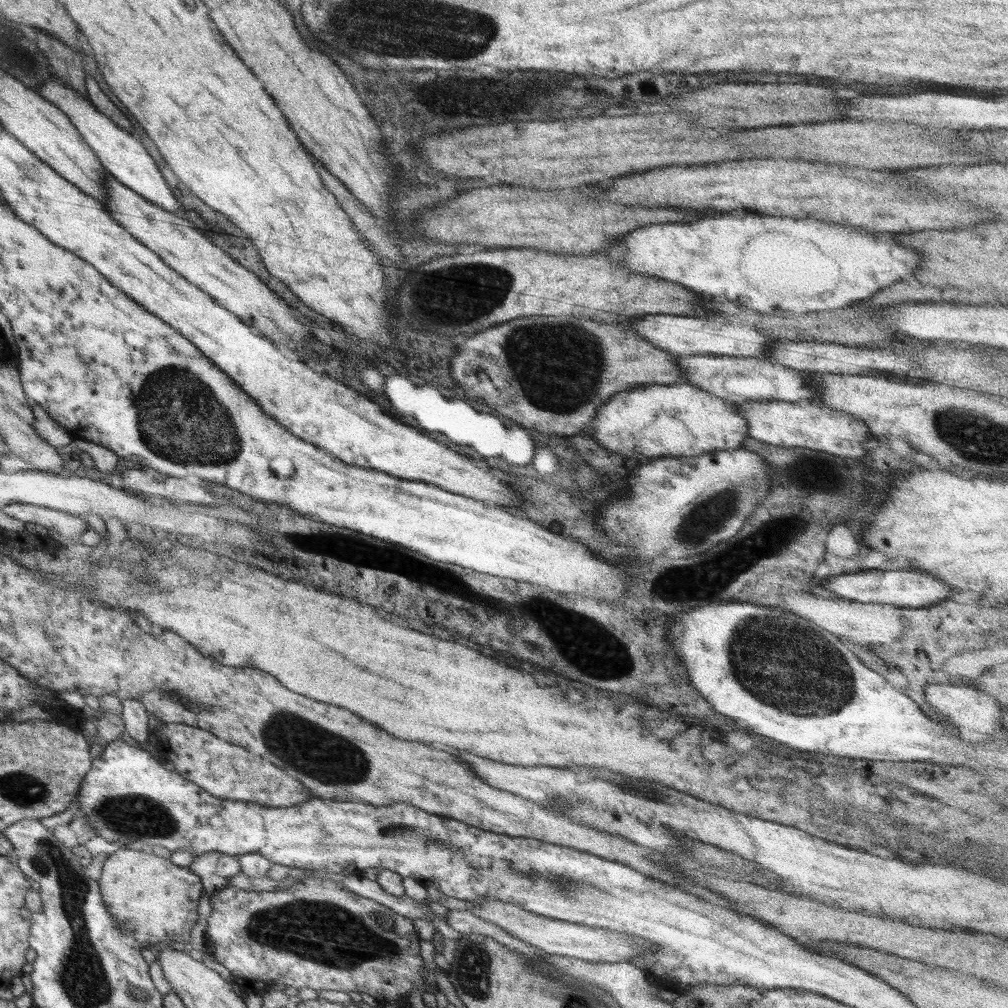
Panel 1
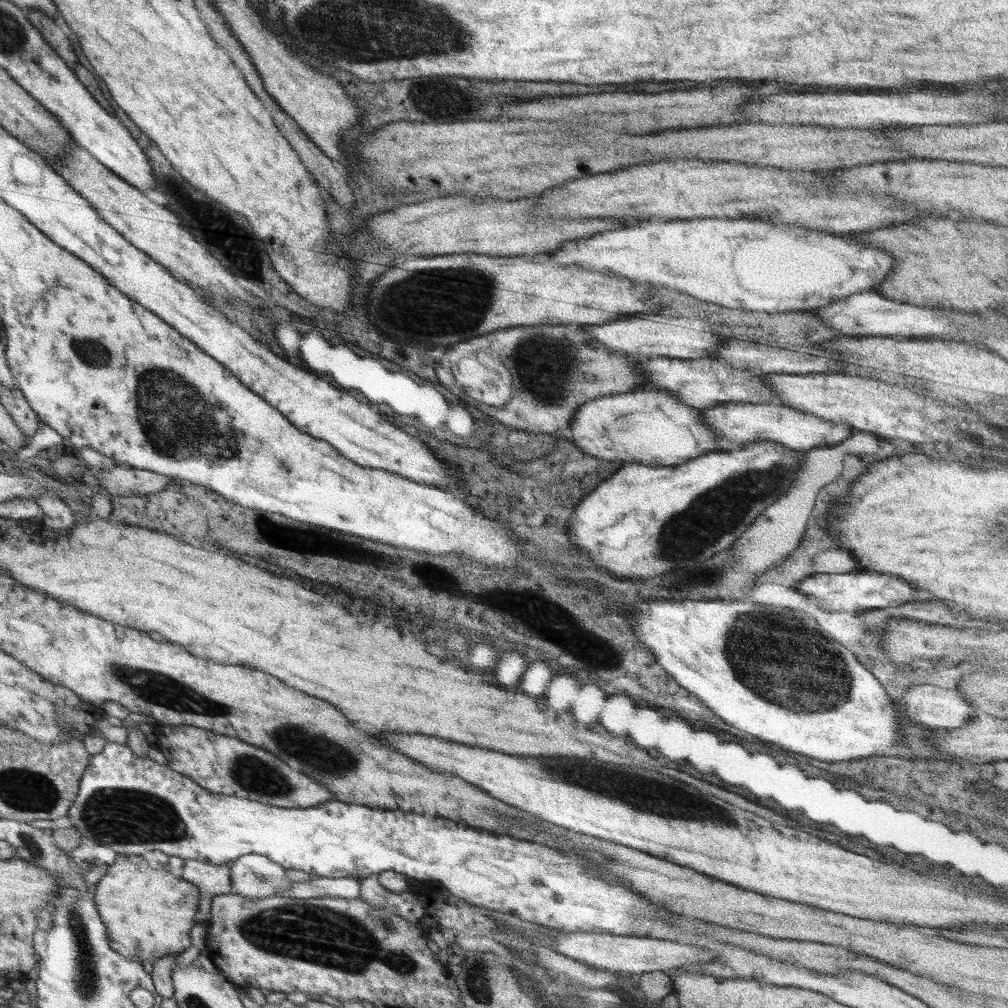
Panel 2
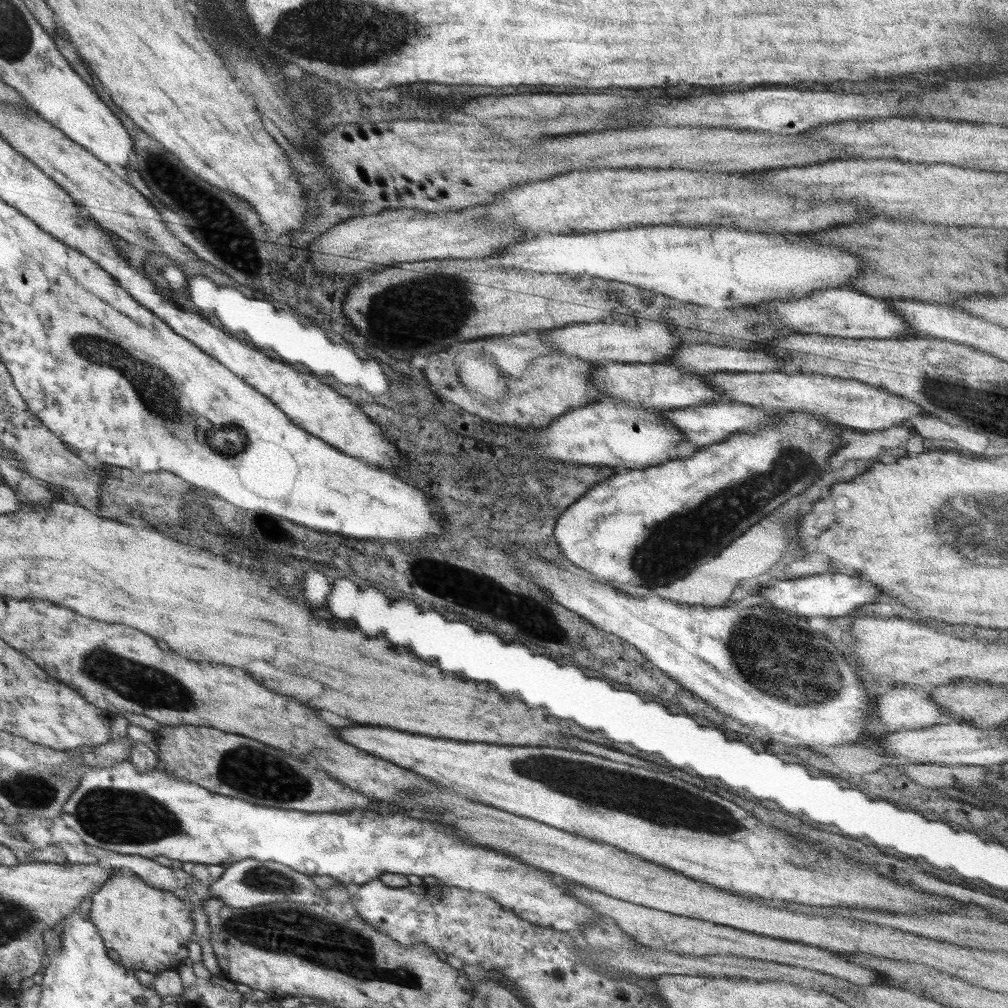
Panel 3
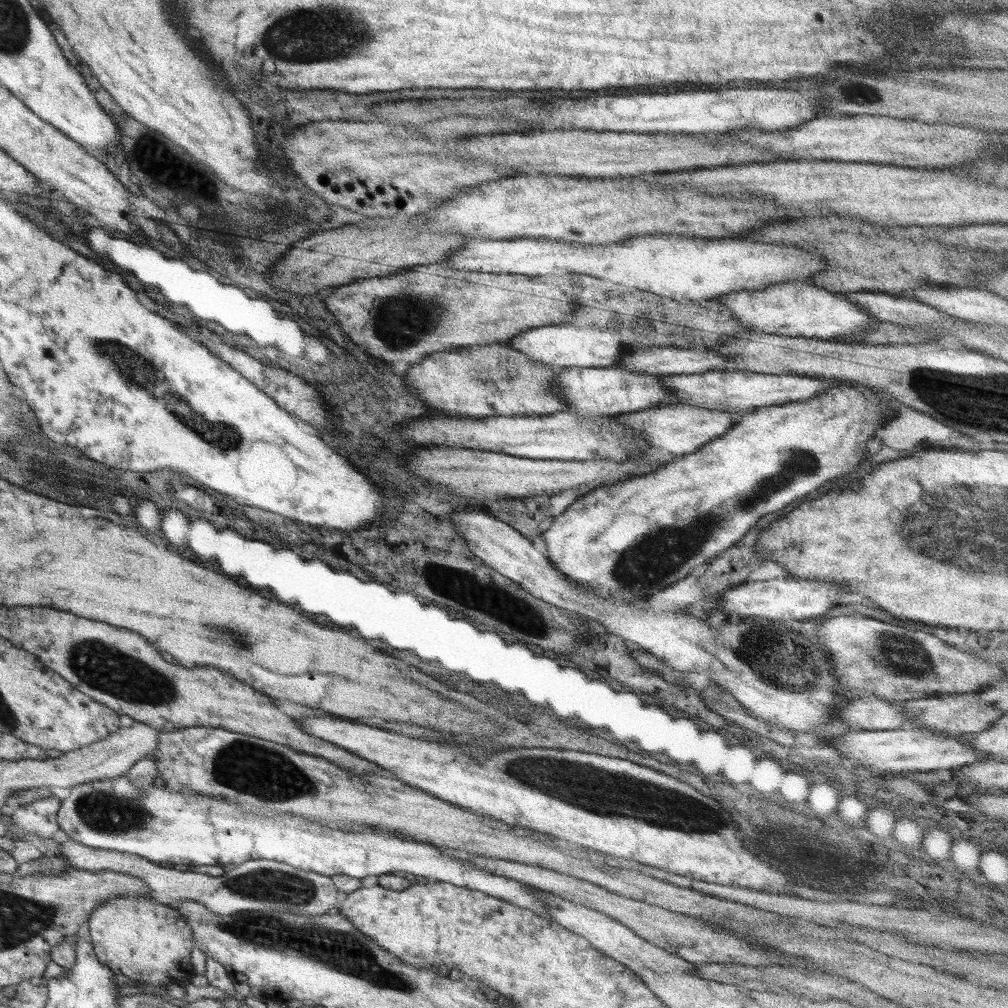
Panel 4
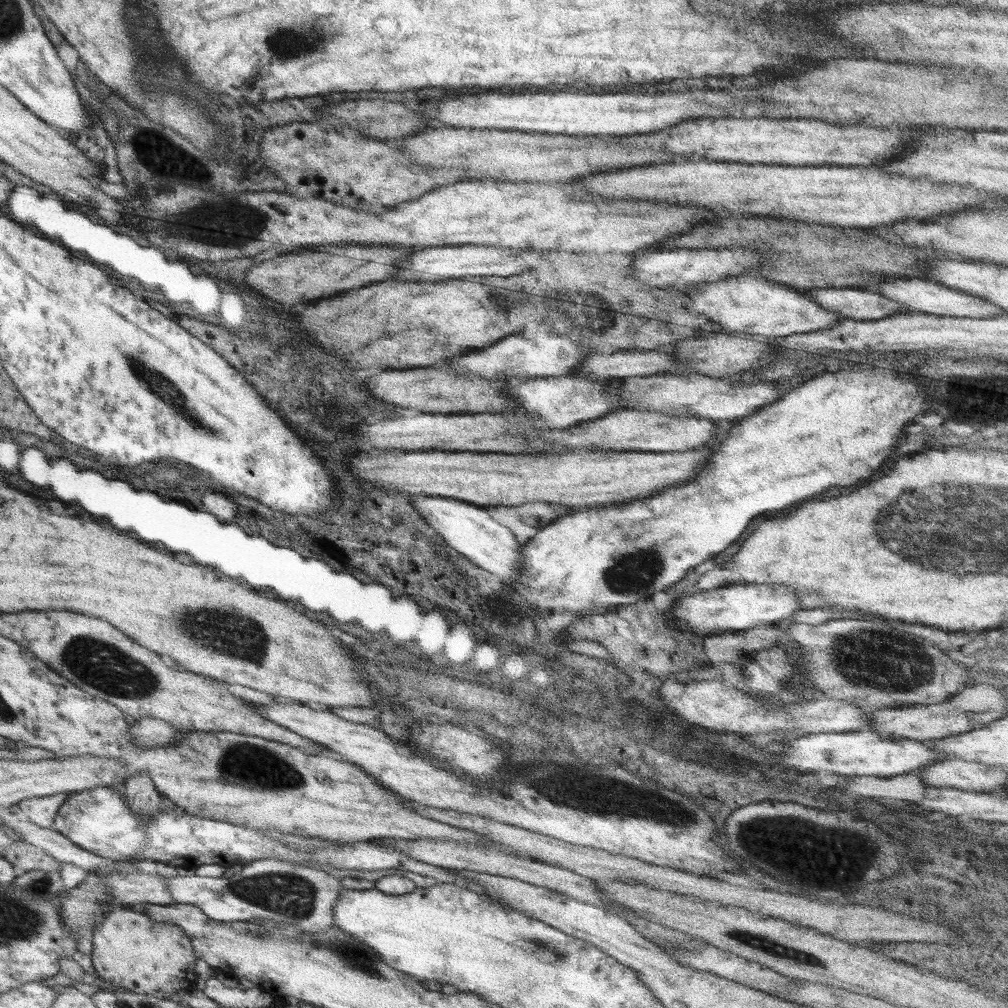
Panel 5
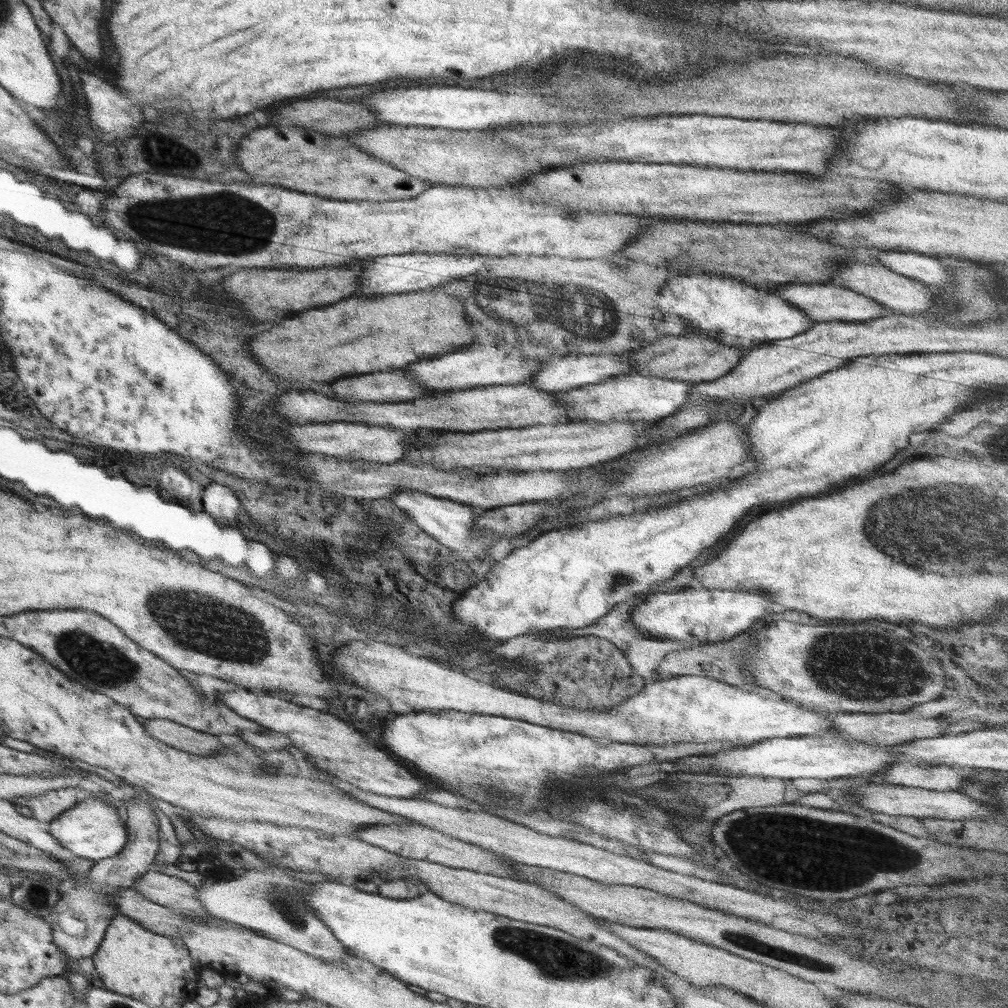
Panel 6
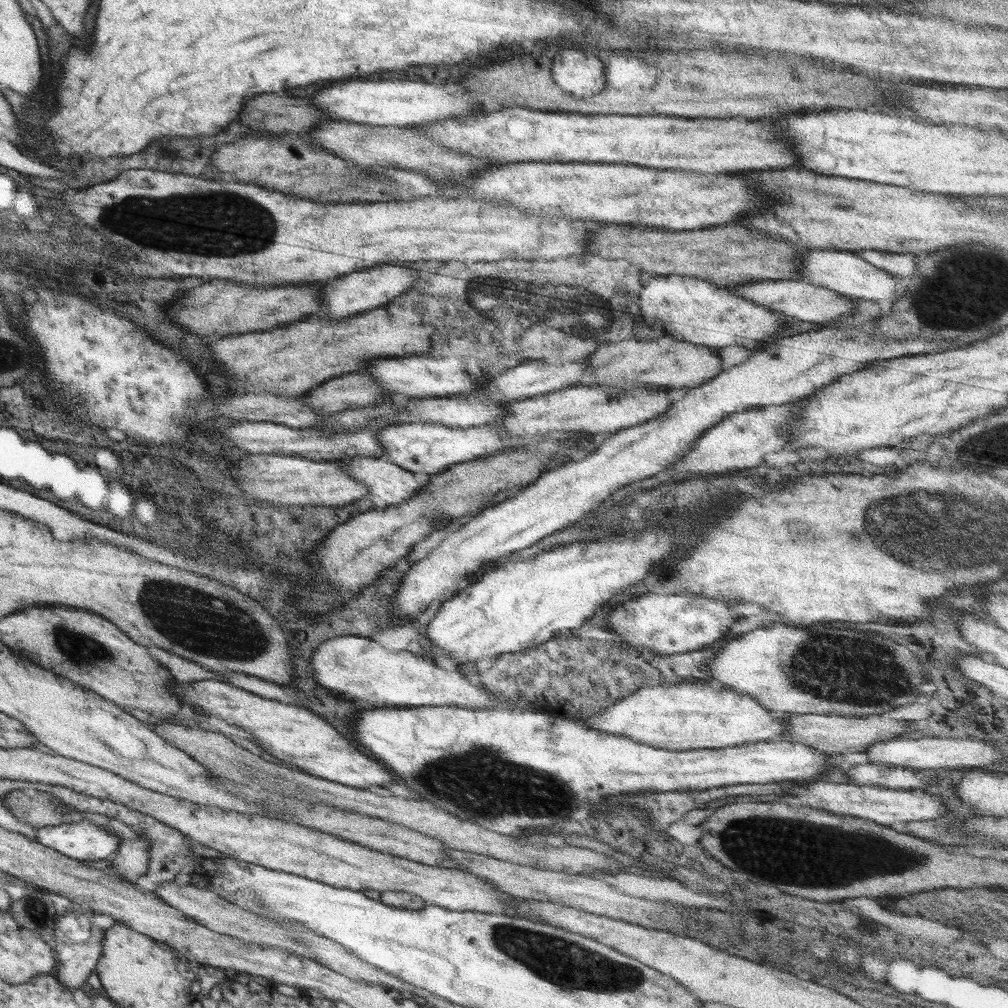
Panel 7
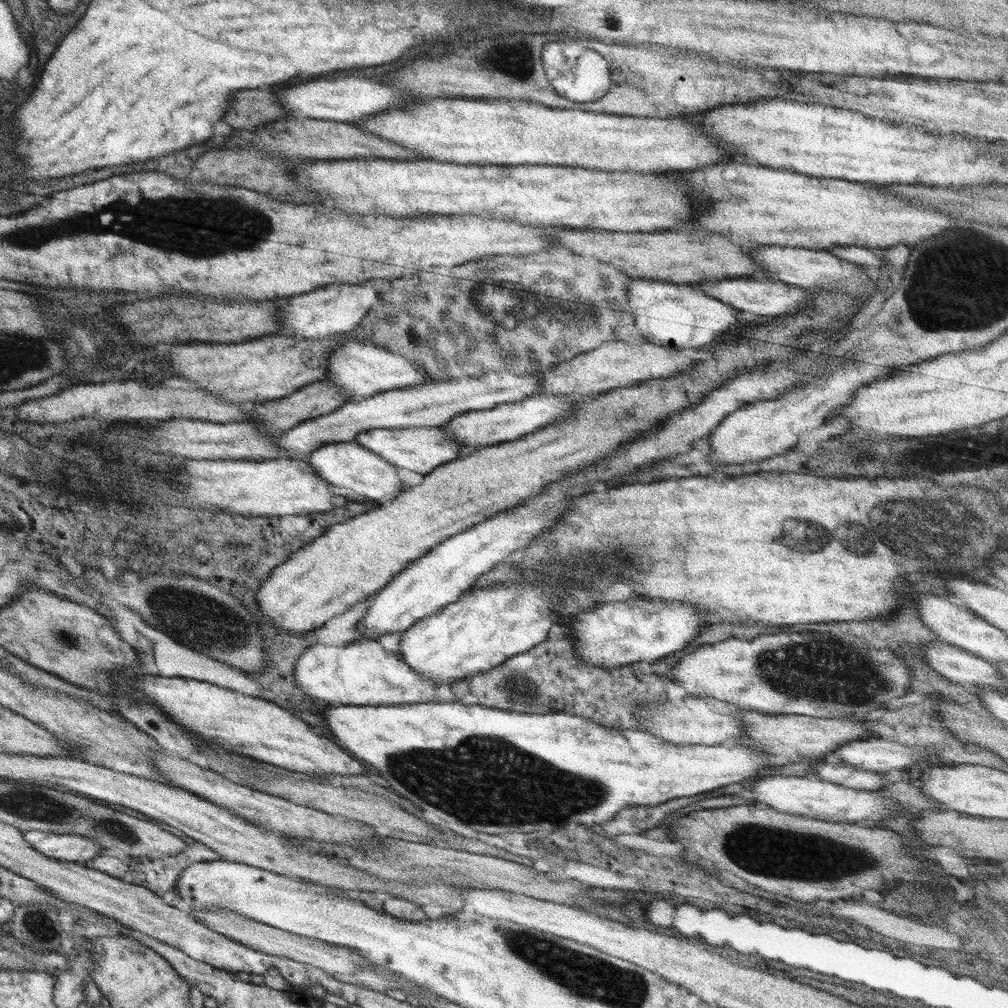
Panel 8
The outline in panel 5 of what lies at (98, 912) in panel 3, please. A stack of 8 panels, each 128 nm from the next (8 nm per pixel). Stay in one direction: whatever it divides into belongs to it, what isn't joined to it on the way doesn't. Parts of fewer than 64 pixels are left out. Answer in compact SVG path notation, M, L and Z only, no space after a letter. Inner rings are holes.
M127 906L116 912L106 912L100 924L96 924L92 944L94 950L91 954L91 962L94 970L106 981L109 986L122 986L128 988L133 993L147 994L156 996L158 999L169 999L171 994L182 994L184 997L191 998L198 975L194 972L196 955L193 945L186 937L184 929L178 924L171 922L156 922L148 915L144 914L139 907Z

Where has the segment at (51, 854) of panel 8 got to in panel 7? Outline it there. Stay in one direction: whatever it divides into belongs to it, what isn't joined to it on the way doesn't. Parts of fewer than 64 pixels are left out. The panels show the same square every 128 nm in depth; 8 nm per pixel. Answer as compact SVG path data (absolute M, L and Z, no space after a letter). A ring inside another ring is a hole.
M86 815L80 822L40 827L35 841L80 862L102 860L120 846L120 840L117 834L110 834L107 826L101 826L96 820L103 821L103 818L95 816L92 821L92 817Z

